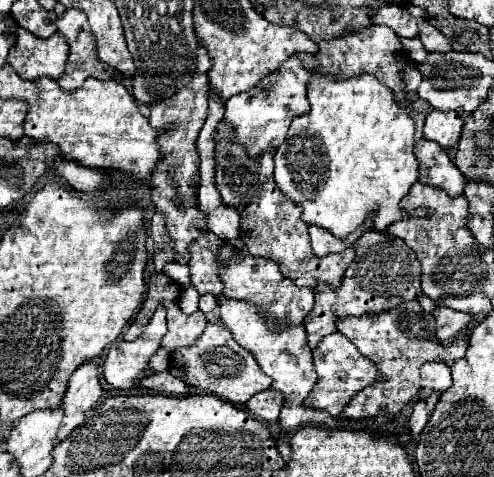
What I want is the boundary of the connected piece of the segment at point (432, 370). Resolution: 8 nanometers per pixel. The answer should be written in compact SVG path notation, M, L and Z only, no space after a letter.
M424 363L420 375L422 375L422 387L428 387L432 391L442 393L452 385L450 367L446 363Z

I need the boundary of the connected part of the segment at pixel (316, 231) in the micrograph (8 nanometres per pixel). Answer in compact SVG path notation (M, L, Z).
M310 225L310 243L312 243L312 251L318 257L330 255L330 253L340 253L348 247L348 241L334 237L330 231L324 231L322 227Z

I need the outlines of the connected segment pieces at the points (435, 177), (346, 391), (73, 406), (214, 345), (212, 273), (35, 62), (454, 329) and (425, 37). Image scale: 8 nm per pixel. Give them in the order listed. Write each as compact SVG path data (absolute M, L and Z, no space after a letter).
M422 139L416 143L414 153L420 163L420 183L444 189L450 197L460 197L464 193L468 181L440 145Z
M332 333L318 343L318 349L314 349L314 365L316 365L318 381L308 395L308 405L320 407L320 409L328 411L330 415L340 415L344 409L344 403L348 403L348 399L356 391L360 391L380 379L372 361L362 357L358 353L358 349L354 347L354 343L340 333Z
M88 359L84 361L70 377L68 391L64 395L64 419L58 431L58 439L66 439L80 423L86 419L86 411L96 407L100 397L102 397L102 387L100 387L100 377L98 377L98 361Z
M208 323L196 345L188 349L182 347L172 355L168 371L172 371L172 375L184 379L192 387L198 387L206 393L210 391L216 397L222 397L236 405L246 403L256 391L264 391L270 387L270 379L260 371L254 355L244 347L238 347L234 335L226 327L214 323Z
M207 231L188 246L190 253L190 273L192 273L192 285L200 295L212 293L216 297L222 295L222 281L220 271L224 265L217 259L220 248L224 241L214 233Z
M16 27L16 43L8 53L8 63L24 79L52 77L58 79L64 73L68 57L68 43L62 35L40 39L30 31Z
M436 307L432 311L432 315L436 319L436 339L440 343L452 341L458 335L458 331L462 331L472 321L470 313L454 311L448 307Z
M420 23L420 41L426 45L428 51L438 51L438 53L446 53L452 51L450 47L450 39L446 39L446 35L442 35L436 27L432 27L430 23Z

